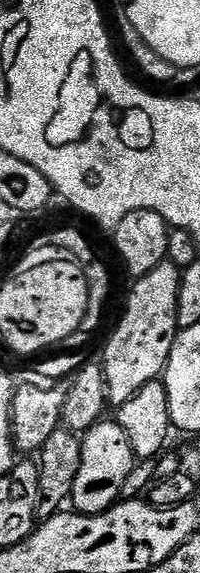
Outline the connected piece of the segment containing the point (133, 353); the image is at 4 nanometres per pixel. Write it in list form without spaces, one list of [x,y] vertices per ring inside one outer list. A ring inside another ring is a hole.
[[[169,262],[158,264],[147,276],[133,281],[134,289],[126,300],[126,313],[114,328],[100,363],[106,376],[106,399],[111,405],[121,406],[147,388],[165,373],[172,354],[174,339],[178,337],[178,295],[182,272]]]

